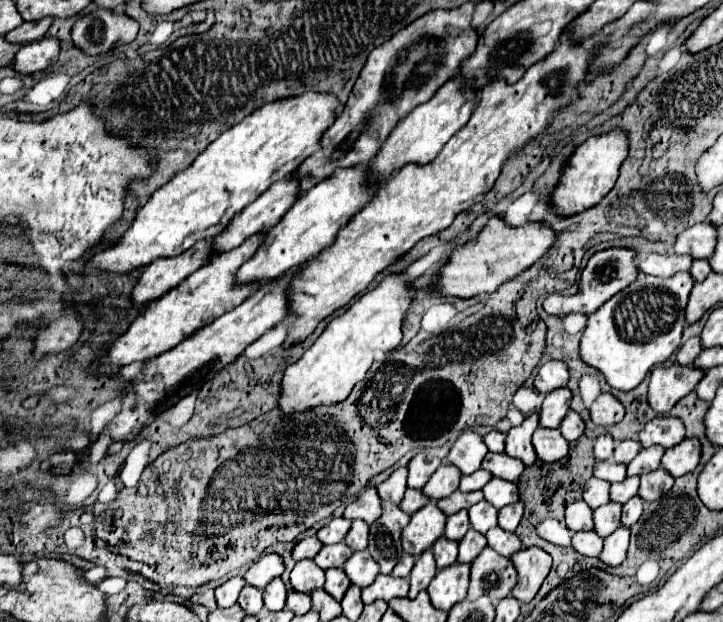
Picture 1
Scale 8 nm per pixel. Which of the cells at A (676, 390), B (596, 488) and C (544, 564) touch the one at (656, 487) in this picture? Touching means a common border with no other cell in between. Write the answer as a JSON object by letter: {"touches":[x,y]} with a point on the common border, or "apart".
{"A":"apart","B":"apart","C":"apart"}

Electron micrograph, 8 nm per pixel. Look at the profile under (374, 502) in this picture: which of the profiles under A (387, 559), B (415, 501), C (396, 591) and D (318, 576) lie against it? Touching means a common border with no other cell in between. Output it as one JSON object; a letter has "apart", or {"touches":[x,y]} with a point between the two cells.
{"A":{"touches":[380,514]},"B":"apart","C":"apart","D":"apart"}

